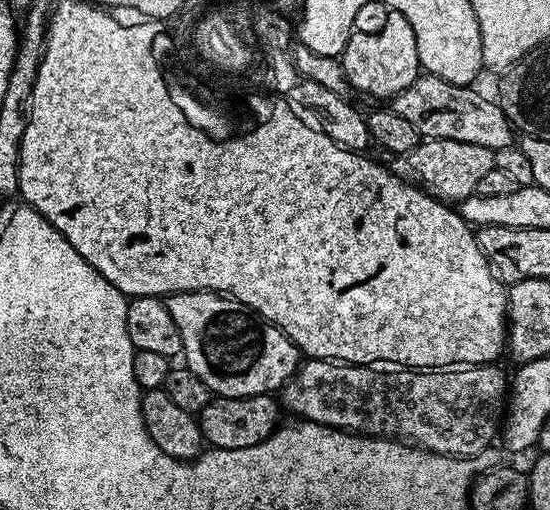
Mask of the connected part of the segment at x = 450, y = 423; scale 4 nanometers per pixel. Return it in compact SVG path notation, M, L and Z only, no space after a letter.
M307 358L299 362L296 373L284 384L280 392L280 403L283 408L291 411L291 416L308 423L319 423L325 427L335 427L338 431L349 431L355 435L372 435L375 437L397 437L411 445L422 447L425 451L435 451L441 455L457 455L459 457L473 457L482 454L491 446L490 442L495 442L500 431L500 424L504 419L504 408L508 402L508 379L502 376L502 371L498 365L483 365L472 363L469 365L455 365L445 369L435 369L432 367L401 367L399 363L371 363L363 365L361 363L340 363L329 359Z

